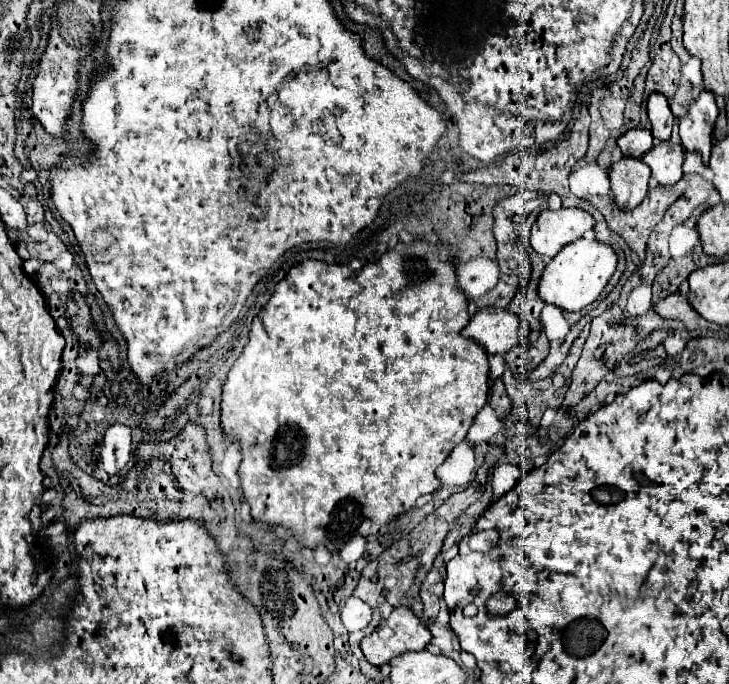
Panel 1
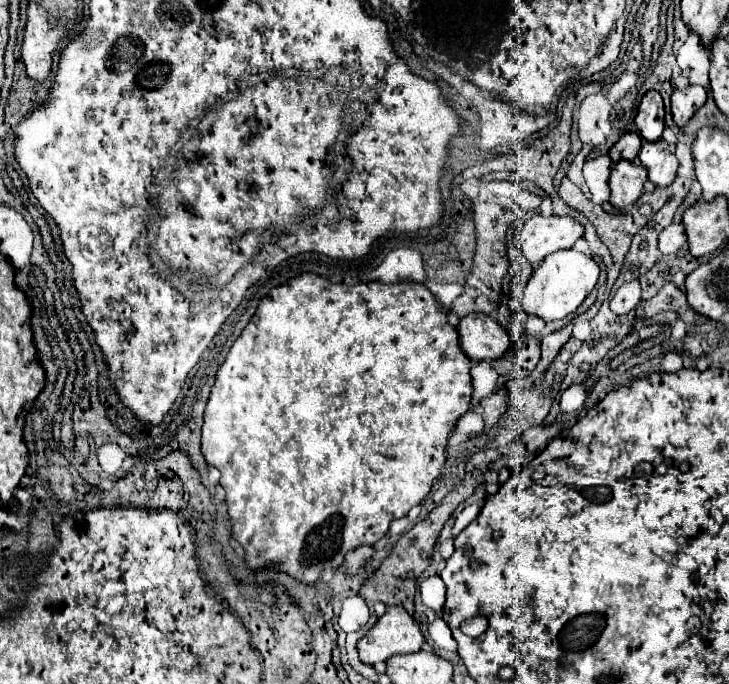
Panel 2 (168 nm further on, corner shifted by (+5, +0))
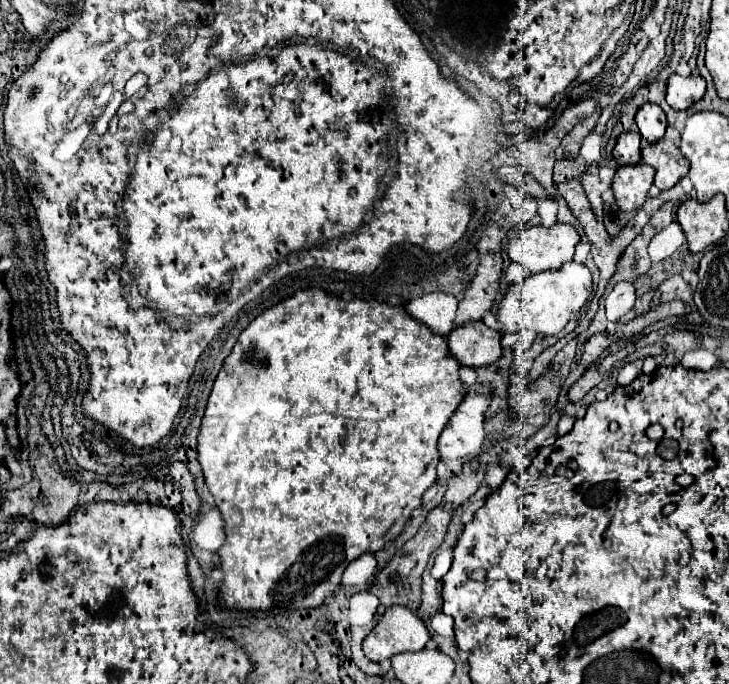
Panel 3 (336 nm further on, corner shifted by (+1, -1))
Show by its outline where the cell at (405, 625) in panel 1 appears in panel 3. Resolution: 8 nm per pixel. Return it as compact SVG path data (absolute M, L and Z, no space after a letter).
M389 607L363 639L365 657L379 663L403 651L421 651L431 639L425 623L407 607Z

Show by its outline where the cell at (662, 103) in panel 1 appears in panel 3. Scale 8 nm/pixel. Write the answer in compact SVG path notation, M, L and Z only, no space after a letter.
M645 103L635 115L635 123L639 127L639 135L649 143L655 143L665 135L667 119L663 109L655 103Z

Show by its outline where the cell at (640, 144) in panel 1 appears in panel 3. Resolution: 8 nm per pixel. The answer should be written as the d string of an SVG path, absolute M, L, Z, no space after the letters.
M621 133L617 137L615 149L613 149L613 159L617 165L637 165L641 161L641 135L639 133Z

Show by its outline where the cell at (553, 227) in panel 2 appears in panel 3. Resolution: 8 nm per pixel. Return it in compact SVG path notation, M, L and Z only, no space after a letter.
M537 225L523 229L509 241L509 257L511 261L521 263L529 273L561 269L563 263L573 261L577 243L579 233L571 225Z

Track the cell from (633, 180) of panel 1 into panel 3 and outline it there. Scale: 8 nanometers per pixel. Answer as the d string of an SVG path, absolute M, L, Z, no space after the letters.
M645 163L637 165L621 165L613 177L613 193L615 203L621 211L637 211L647 199L649 187L653 185L653 169Z

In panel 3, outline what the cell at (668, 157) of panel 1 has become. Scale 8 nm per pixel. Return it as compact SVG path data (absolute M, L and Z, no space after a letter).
M667 137L647 145L641 151L641 161L657 171L655 187L659 189L671 189L689 173L689 161L685 161L677 145Z

